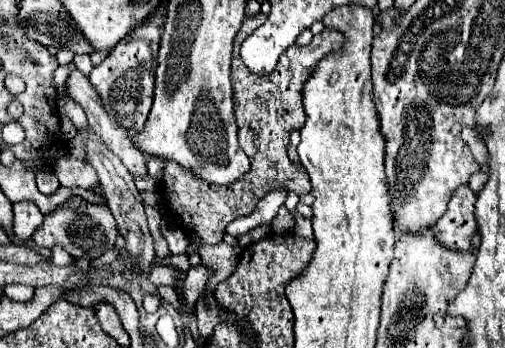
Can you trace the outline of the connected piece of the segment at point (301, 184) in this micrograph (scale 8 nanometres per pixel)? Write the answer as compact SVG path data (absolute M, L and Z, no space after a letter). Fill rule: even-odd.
M324 28L318 36L312 38L310 44L306 46L290 46L282 56L280 56L280 62L276 66L276 70L270 74L270 76L258 76L258 74L252 74L244 62L240 60L238 56L238 42L234 44L234 58L232 58L232 86L234 86L234 100L236 100L236 122L240 126L240 132L238 132L238 138L240 138L240 146L242 150L250 156L250 172L242 178L242 180L236 180L228 186L216 186L216 184L208 184L204 180L198 180L194 178L186 168L178 166L176 162L166 162L164 166L164 176L162 176L162 182L158 186L158 192L162 192L162 216L168 224L172 226L178 226L182 230L186 230L188 234L198 234L198 238L206 244L206 246L214 246L214 244L220 244L222 238L224 238L224 230L226 226L240 218L240 216L248 216L252 214L254 206L258 204L258 200L262 200L270 190L288 190L288 192L296 192L298 196L302 194L308 194L311 192L311 183L305 168L295 166L286 156L286 146L288 146L288 132L292 128L302 128L304 126L304 104L302 104L302 86L306 84L306 80L312 76L316 64L320 60L314 60L312 56L320 56L320 52L324 54L326 50L326 56L330 52L338 52L334 50L334 30L328 30Z

